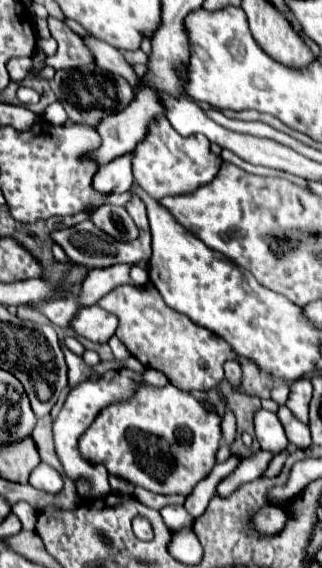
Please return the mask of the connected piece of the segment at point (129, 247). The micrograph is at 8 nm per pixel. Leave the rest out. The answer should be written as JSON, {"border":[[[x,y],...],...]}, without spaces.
{"border":[[[133,197],[127,207],[129,215],[133,217],[135,225],[139,227],[141,235],[137,241],[131,241],[131,243],[121,243],[121,241],[115,241],[113,237],[107,237],[99,227],[95,227],[91,221],[83,221],[75,227],[69,227],[69,229],[59,229],[55,233],[51,233],[51,239],[63,247],[63,251],[67,253],[67,257],[77,263],[77,265],[83,265],[87,269],[103,269],[103,267],[111,267],[111,265],[117,265],[117,263],[139,263],[139,261],[149,261],[151,257],[151,233],[149,233],[149,223],[147,223],[147,213],[145,213],[145,205],[139,197]]]}

